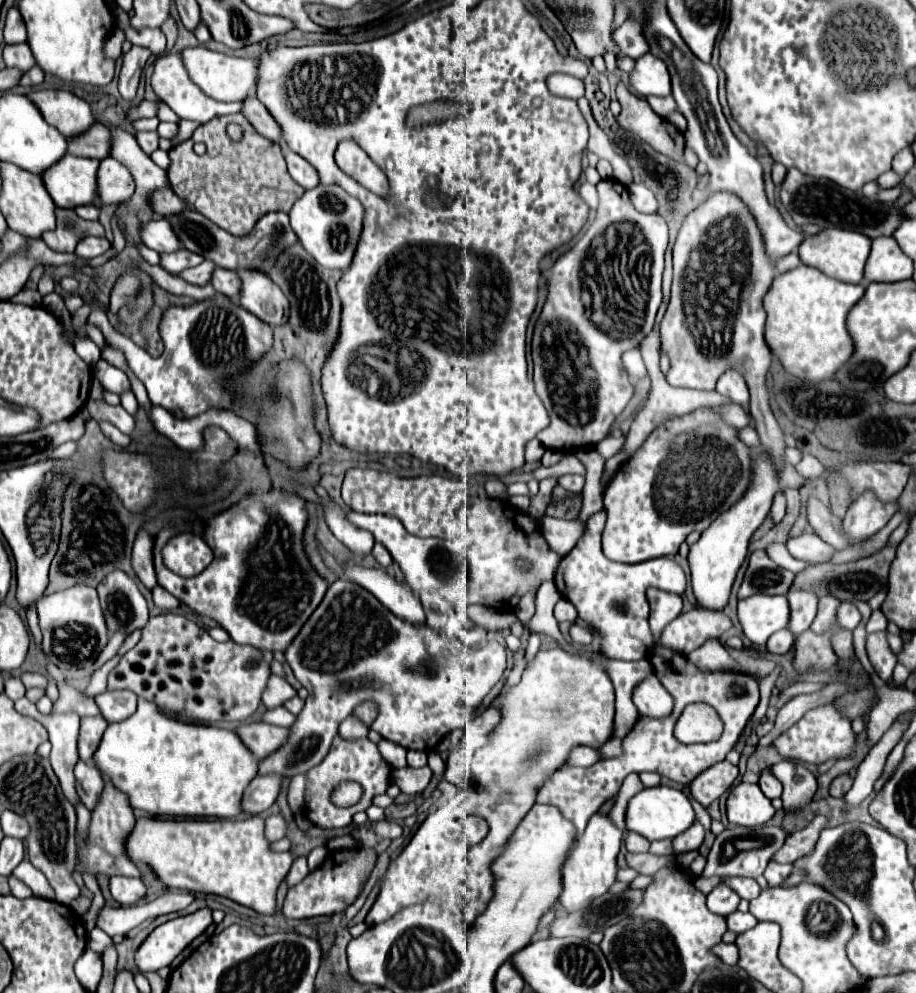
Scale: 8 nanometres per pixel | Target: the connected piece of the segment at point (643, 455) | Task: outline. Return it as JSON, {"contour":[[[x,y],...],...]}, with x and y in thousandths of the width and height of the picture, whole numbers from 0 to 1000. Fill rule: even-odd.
{"contour":[[[761,411],[746,419],[733,419],[719,427],[702,449],[676,469],[658,493],[665,518],[658,534],[658,556],[665,564],[698,568],[719,560],[737,560],[754,536],[767,536],[791,514],[796,514],[818,491],[822,479],[822,453],[807,443],[807,433],[796,429],[778,411]]]}

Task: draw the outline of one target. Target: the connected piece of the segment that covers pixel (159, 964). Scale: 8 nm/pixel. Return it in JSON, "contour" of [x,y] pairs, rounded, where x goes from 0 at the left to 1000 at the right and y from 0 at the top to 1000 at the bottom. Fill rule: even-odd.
{"contour":[[[219,914],[211,920],[195,922],[171,933],[147,959],[152,977],[176,977],[178,973],[184,973],[215,943],[228,935],[230,928],[230,914]]]}

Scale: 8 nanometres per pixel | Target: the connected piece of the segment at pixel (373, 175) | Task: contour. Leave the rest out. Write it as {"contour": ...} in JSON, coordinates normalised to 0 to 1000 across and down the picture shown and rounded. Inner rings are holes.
{"contour":[[[372,143],[366,151],[366,163],[379,177],[390,181],[401,191],[414,197],[422,197],[425,189],[420,175],[416,173],[416,169],[407,165],[407,161],[394,149],[390,149],[390,145]]]}

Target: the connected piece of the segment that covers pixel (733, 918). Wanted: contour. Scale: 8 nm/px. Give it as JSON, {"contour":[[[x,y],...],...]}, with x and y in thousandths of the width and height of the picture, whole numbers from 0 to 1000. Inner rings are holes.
{"contour":[[[800,918],[800,920],[796,920],[794,922],[794,935],[798,937],[798,939],[802,939],[802,941],[809,941],[809,939],[813,939],[813,937],[818,937],[818,935],[822,935],[826,931],[826,926],[816,918],[816,920],[811,920],[811,918]]]}

